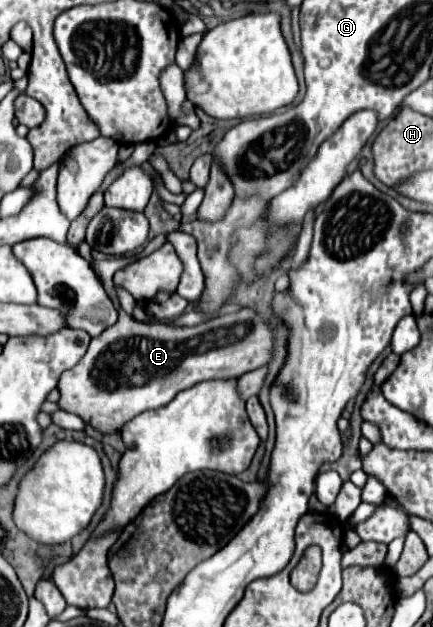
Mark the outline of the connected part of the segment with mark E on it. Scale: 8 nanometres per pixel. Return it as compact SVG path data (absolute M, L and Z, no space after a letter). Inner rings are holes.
M253 308L217 316L191 328L175 328L163 322L143 324L119 310L119 322L93 338L77 366L59 378L59 408L77 414L101 434L119 428L137 414L169 404L177 392L203 380L229 380L267 366L273 358L275 330Z

